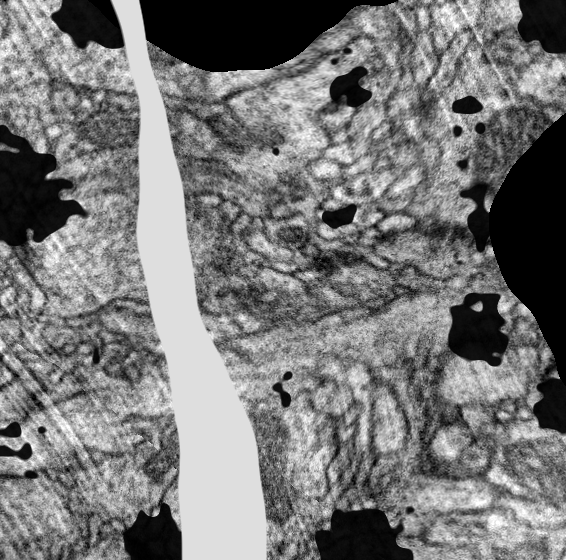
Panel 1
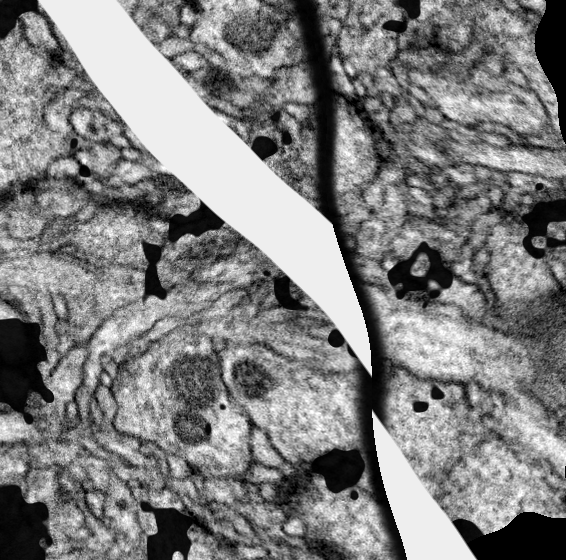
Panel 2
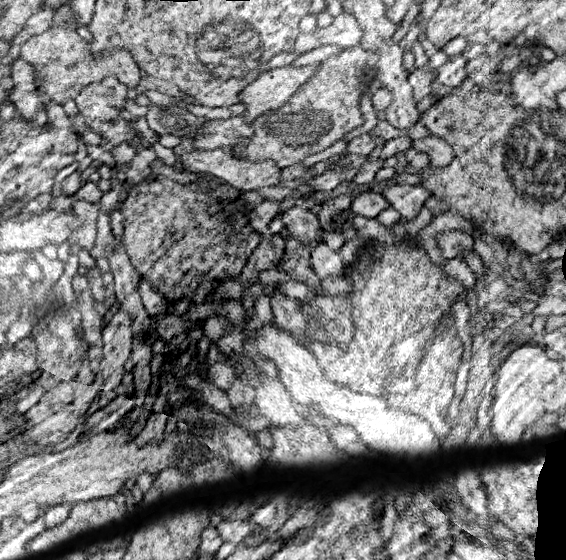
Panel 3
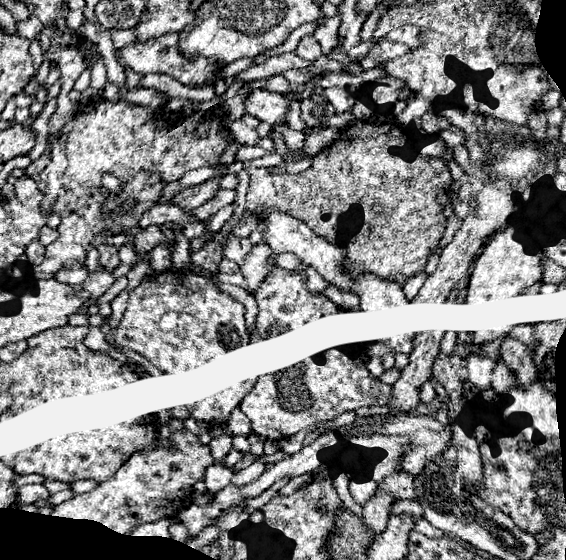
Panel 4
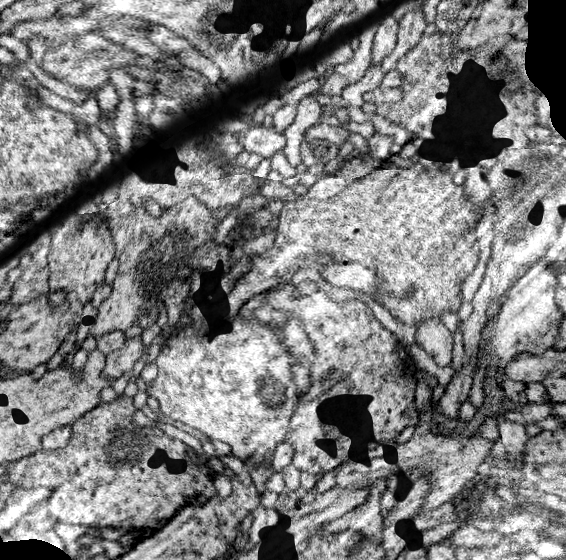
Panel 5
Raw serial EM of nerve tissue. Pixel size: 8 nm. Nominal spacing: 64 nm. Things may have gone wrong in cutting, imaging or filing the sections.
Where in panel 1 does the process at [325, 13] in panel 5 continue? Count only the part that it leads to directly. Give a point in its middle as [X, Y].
[373, 20]

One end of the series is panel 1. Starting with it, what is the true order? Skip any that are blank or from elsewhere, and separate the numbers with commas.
1, 2, 3, 4, 5

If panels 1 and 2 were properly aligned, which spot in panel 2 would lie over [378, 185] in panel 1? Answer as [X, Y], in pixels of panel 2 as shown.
[82, 123]

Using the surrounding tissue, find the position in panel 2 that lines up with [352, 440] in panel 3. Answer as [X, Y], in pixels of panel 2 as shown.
[158, 327]

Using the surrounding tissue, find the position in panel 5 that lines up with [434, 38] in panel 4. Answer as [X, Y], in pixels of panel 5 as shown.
[427, 84]

